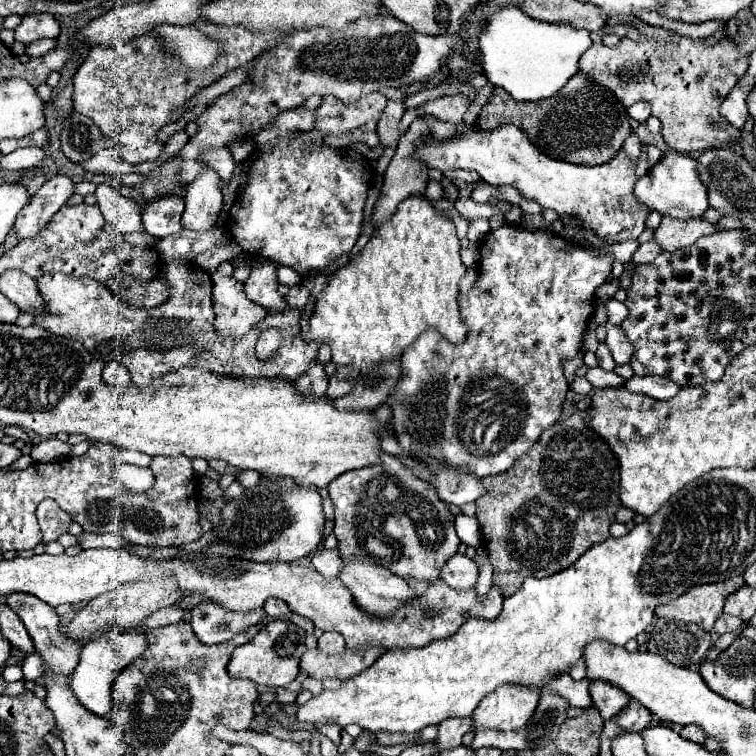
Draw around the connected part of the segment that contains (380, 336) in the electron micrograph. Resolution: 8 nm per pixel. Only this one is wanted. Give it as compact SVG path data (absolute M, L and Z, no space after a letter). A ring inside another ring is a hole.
M421 194L409 196L367 246L333 274L303 338L325 342L331 348L331 362L349 368L367 368L399 356L427 330L427 322L449 342L461 344L467 326L459 316L457 294L465 272L455 224L439 216Z

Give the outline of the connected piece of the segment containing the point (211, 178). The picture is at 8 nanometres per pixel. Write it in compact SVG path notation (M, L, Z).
M207 166L207 170L187 186L185 212L181 218L183 228L193 232L207 232L215 226L223 206L219 190L219 176Z

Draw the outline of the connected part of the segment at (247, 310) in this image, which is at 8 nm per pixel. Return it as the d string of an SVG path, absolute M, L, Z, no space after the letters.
M213 274L213 310L215 332L225 338L243 338L269 314L245 296L241 282L221 274Z

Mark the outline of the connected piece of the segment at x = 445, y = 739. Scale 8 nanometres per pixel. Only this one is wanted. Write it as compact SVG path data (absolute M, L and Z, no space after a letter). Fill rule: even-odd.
M447 718L445 722L441 722L439 726L439 734L435 738L435 746L437 750L447 750L447 748L455 748L461 746L461 736L465 732L473 730L473 722L471 718Z

